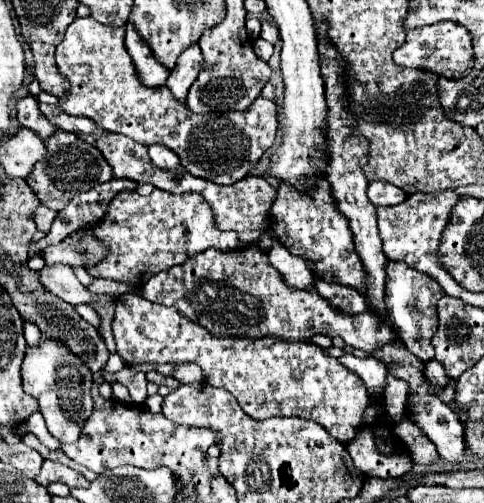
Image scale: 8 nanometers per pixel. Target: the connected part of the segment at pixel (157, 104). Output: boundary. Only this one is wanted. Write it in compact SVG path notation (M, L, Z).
M92 16L76 18L66 28L64 40L56 46L56 64L58 72L70 82L70 90L58 100L66 114L90 118L100 128L126 134L142 144L162 144L178 154L192 176L216 184L234 184L246 178L254 162L274 144L278 130L274 100L256 98L246 112L194 114L186 104L176 104L166 86L148 88L140 84L124 48L124 28L104 26Z

